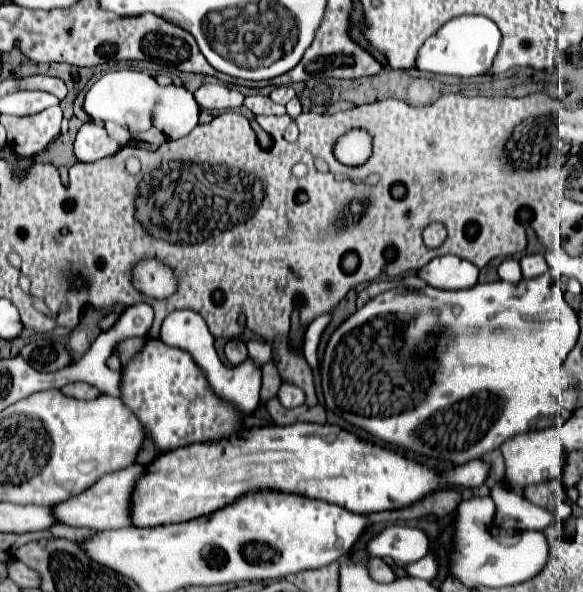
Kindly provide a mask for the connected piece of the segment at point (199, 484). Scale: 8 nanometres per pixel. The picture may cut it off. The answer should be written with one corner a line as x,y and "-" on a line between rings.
292,424
292,426
254,426
240,430
222,440
208,440
190,444
184,448
176,448
172,452
160,454
152,464
148,464
148,472
138,480
134,496
132,496
132,522
134,526
160,526
160,524
178,524
188,522
214,510
220,510
244,494
252,494
258,490
276,490
286,494
300,494
314,500
326,500
330,504
338,504
356,514
372,514
382,510
400,510
414,502
420,502
428,494
444,490
448,486
460,488
478,488
490,474
490,466
482,460
472,460
464,466
454,466
448,472
430,468
426,464
414,462
394,450
382,448
378,444
356,434
342,430
334,424

